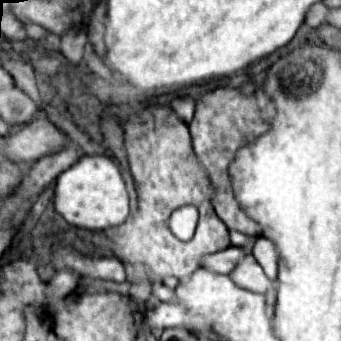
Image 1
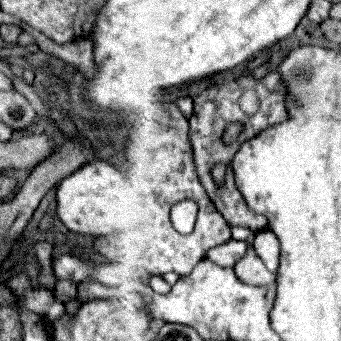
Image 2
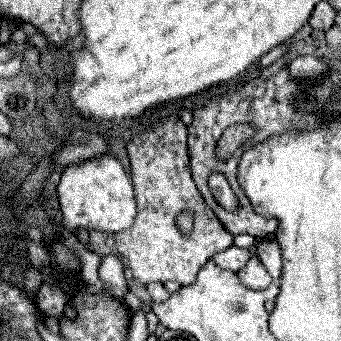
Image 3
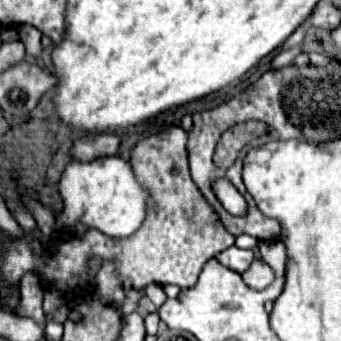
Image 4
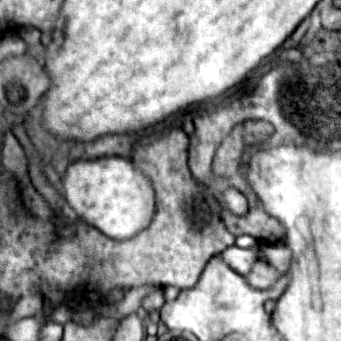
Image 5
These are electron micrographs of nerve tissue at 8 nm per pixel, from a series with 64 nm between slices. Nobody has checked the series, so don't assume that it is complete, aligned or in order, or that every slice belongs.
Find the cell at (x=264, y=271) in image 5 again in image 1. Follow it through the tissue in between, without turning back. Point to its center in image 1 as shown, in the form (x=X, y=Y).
(x=247, y=275)

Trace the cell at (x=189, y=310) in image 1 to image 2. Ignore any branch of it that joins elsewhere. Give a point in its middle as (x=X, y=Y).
(x=212, y=300)

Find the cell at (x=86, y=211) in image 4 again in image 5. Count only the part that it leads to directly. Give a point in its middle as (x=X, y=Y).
(x=111, y=194)

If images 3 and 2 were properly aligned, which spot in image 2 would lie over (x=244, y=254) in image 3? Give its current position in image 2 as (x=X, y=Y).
(x=244, y=248)

